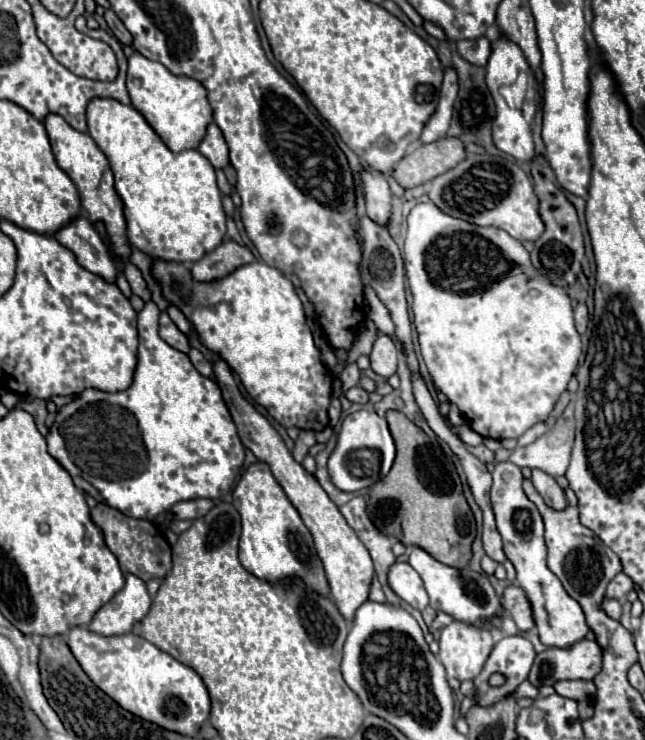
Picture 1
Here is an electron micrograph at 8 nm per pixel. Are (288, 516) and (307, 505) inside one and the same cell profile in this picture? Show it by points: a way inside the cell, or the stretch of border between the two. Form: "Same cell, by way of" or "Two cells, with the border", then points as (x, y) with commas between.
Two cells, with the border (268, 465), (276, 481), (282, 486), (288, 499), (296, 507), (298, 513), (300, 513), (302, 521), (311, 531), (318, 557), (322, 560)

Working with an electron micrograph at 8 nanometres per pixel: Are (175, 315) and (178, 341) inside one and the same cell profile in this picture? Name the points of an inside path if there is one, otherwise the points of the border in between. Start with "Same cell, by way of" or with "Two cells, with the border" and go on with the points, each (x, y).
Two cells, with the border (167, 312), (170, 316), (170, 319), (172, 319), (172, 321), (174, 322), (174, 325), (176, 325), (176, 327), (178, 327), (178, 329), (189, 340)

